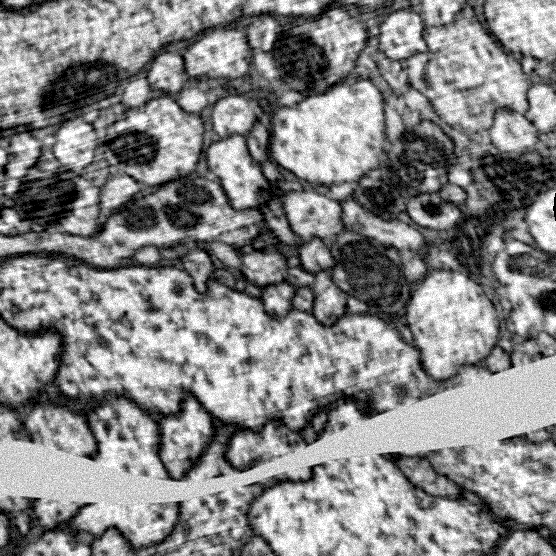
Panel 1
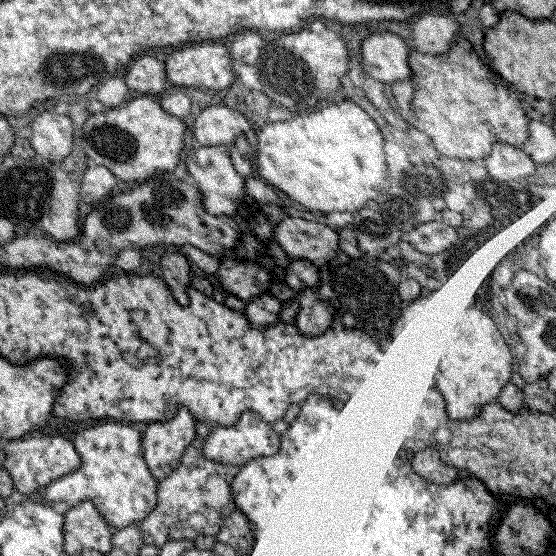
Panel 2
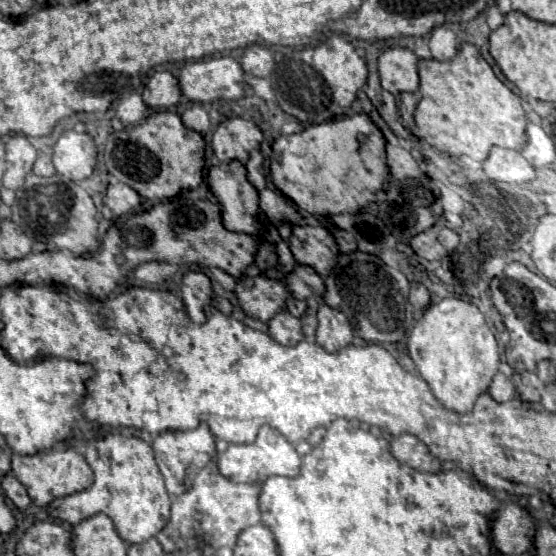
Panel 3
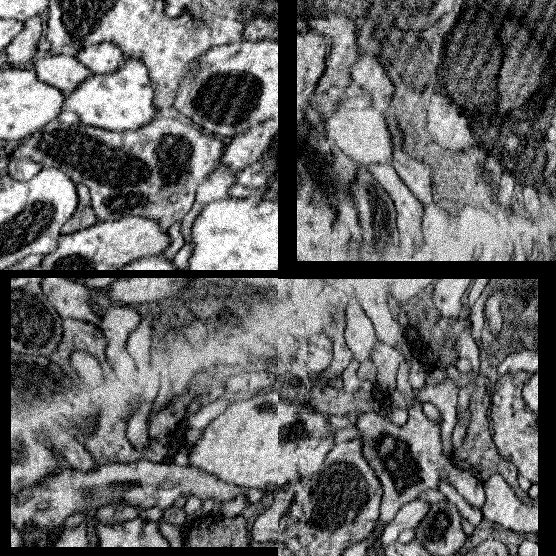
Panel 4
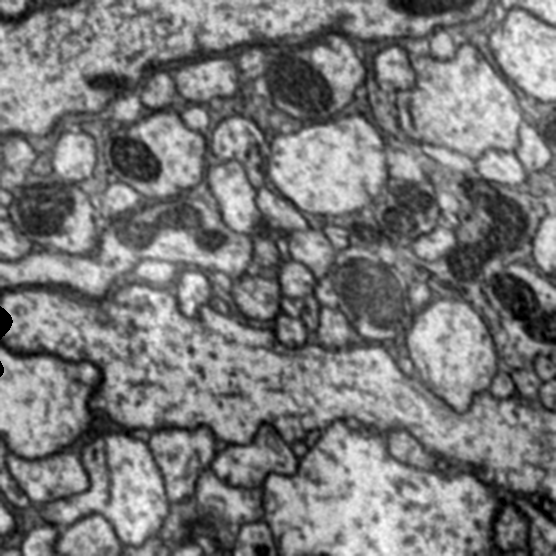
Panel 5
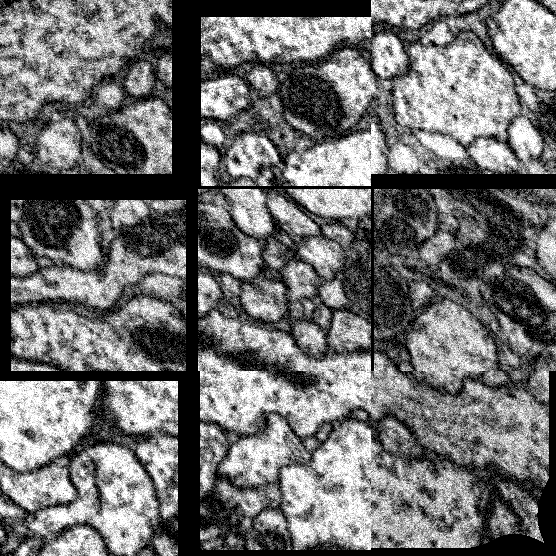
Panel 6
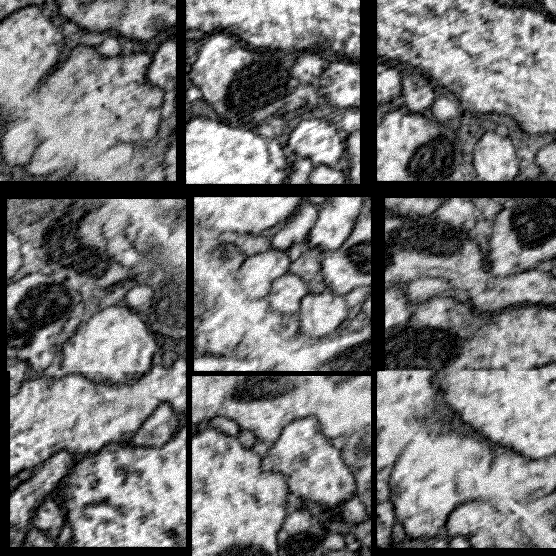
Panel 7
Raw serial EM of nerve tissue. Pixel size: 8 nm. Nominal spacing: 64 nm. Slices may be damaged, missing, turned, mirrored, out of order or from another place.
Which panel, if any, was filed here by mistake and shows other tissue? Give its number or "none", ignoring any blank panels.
4

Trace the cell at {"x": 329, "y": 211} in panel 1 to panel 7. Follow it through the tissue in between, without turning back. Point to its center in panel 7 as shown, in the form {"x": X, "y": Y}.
{"x": 257, "y": 272}

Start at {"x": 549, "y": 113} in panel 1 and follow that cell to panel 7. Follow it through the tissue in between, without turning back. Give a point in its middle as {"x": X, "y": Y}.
{"x": 17, "y": 145}

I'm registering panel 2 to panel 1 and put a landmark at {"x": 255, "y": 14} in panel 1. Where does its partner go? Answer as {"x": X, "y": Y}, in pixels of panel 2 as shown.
{"x": 243, "y": 29}

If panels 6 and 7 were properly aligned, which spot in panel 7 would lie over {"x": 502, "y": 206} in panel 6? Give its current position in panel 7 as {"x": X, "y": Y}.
{"x": 55, "y": 211}

